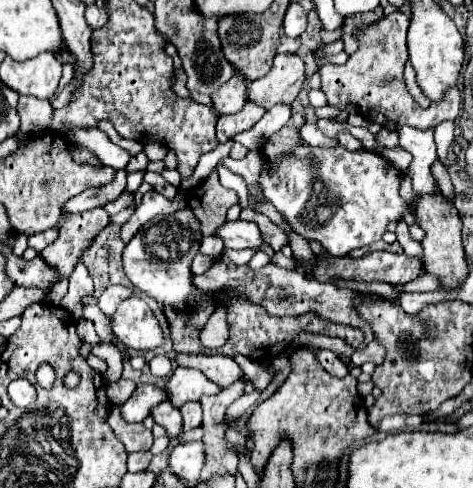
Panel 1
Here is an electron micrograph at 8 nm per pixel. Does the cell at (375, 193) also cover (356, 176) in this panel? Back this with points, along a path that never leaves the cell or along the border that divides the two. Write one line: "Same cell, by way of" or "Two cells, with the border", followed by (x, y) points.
Same cell, by way of (366, 184)

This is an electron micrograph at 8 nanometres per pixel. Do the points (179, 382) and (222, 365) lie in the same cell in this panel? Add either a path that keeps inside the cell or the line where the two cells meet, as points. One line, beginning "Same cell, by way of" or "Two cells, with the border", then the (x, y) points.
Two cells, with the border (176, 365), (187, 366), (190, 368), (201, 370), (212, 382), (215, 382), (218, 386), (220, 386), (221, 389)

